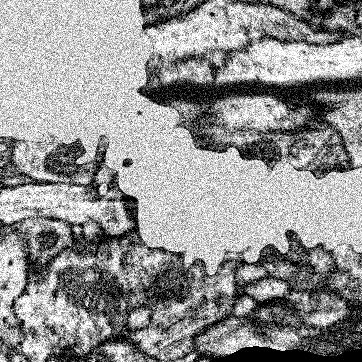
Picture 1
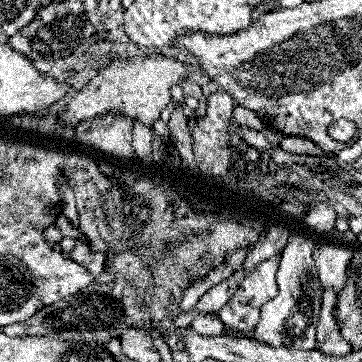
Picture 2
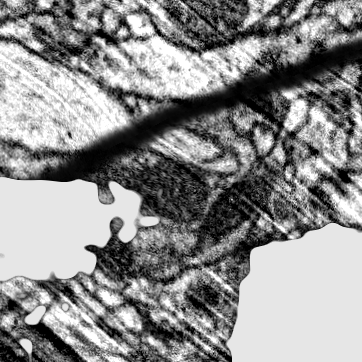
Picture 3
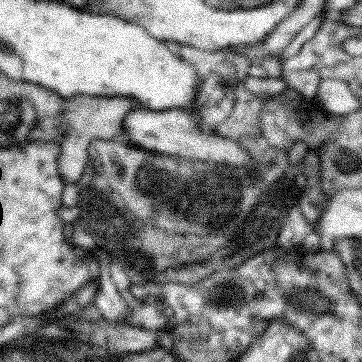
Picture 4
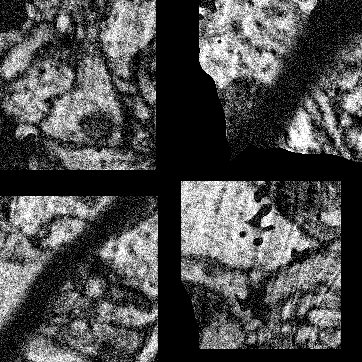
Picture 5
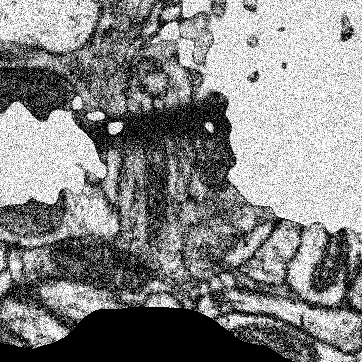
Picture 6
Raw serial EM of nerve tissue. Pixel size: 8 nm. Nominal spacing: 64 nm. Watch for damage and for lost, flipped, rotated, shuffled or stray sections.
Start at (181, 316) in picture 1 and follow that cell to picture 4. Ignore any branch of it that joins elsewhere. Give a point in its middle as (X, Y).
(215, 316)

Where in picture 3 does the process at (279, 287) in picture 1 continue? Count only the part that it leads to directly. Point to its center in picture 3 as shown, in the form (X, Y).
(129, 319)

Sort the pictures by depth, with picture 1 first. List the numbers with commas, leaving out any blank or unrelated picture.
1, 4, 3, 5, 2, 6

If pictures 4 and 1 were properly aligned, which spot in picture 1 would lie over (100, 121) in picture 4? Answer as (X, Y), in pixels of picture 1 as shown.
(316, 104)

